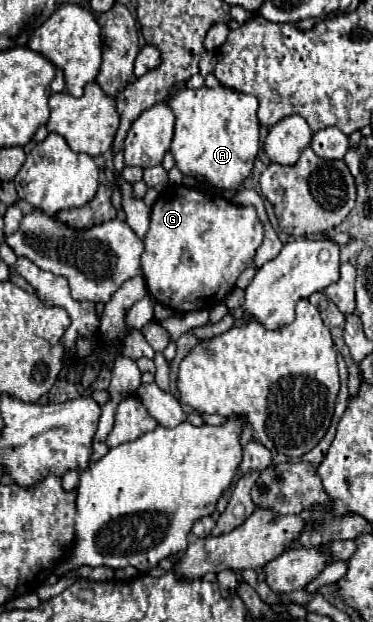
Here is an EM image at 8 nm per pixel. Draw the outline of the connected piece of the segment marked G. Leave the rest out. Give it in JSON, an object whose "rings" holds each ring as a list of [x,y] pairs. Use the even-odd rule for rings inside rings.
{"rings":[[[171,185],[167,187],[151,209],[151,227],[145,235],[145,253],[141,255],[143,277],[151,299],[173,309],[175,313],[189,313],[199,309],[213,309],[233,291],[237,277],[253,265],[253,255],[265,239],[265,227],[255,207],[231,205],[221,197],[207,197],[201,191]]]}

